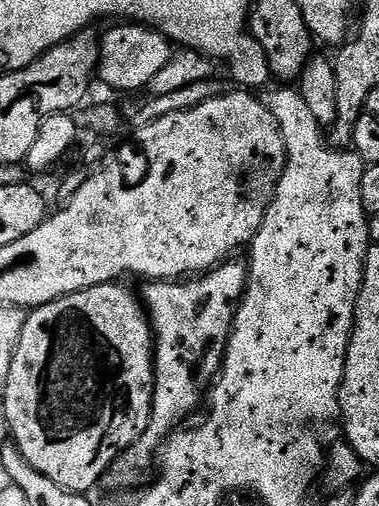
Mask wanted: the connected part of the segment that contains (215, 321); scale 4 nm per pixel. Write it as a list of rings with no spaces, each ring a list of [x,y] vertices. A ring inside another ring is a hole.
[[[232,258],[194,278],[156,280],[142,285],[141,303],[151,321],[155,349],[155,393],[151,403],[151,420],[138,440],[108,468],[105,484],[109,487],[142,489],[156,471],[157,453],[163,441],[188,419],[186,416],[198,404],[200,407],[204,403],[223,366],[231,327],[239,303],[247,293],[248,265],[238,264],[237,261]]]

